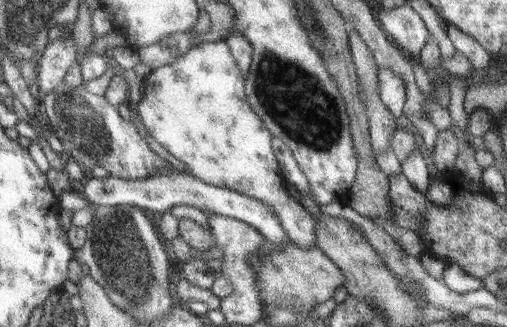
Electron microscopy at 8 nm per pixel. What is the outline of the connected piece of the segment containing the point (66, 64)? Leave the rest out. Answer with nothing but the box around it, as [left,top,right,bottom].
[36,36,80,94]

